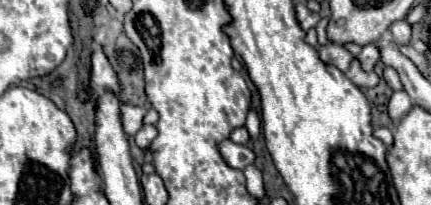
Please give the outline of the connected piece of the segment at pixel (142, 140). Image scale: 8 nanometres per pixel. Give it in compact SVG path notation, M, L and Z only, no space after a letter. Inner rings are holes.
M143 125L143 127L137 131L137 135L135 135L137 147L147 149L147 147L151 145L151 141L155 139L155 135L157 135L157 129L155 129L153 125Z

